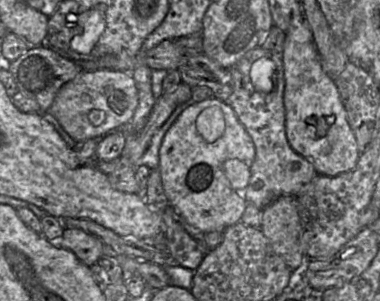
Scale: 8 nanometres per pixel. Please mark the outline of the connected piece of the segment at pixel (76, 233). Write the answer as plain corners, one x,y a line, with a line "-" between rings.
65,228
59,246
74,252
89,267
104,257
104,243
96,236
77,228

